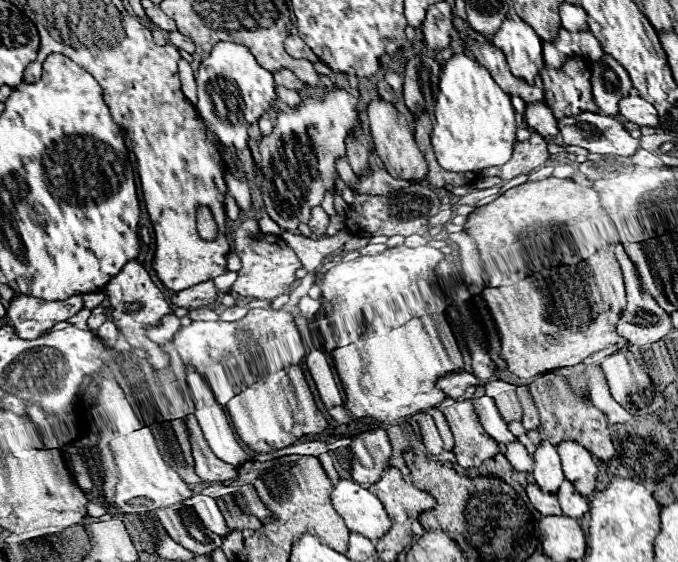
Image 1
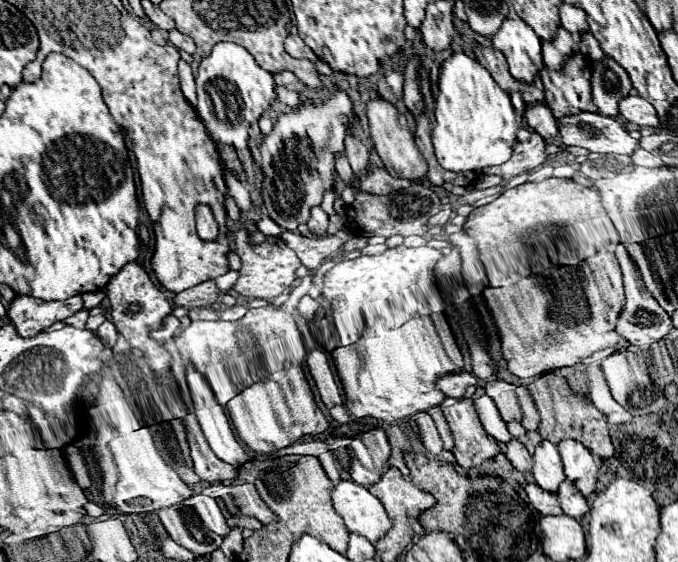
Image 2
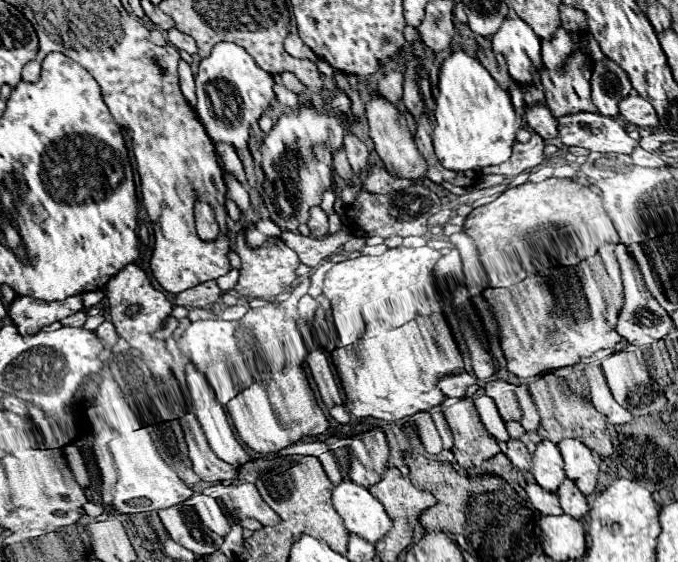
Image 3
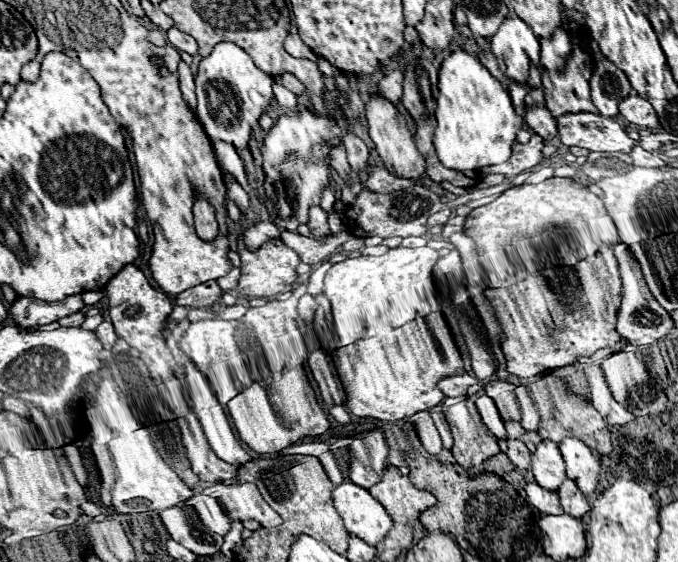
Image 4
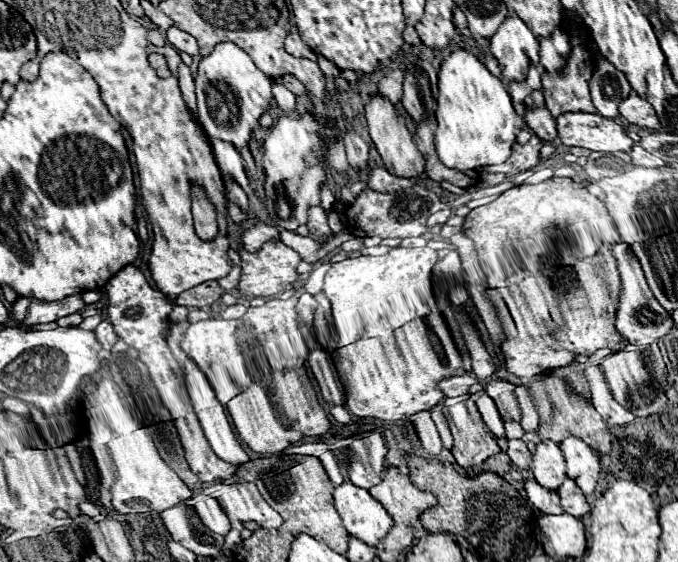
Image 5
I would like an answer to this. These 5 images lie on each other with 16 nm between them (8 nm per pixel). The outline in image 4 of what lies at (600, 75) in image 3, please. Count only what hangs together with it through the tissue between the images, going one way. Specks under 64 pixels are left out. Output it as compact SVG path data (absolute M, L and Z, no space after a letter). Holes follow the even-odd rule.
M602 58L596 62L592 78L590 78L590 90L592 90L592 102L598 108L602 116L614 118L618 116L618 104L622 98L628 96L632 90L626 74L616 68L608 58Z

